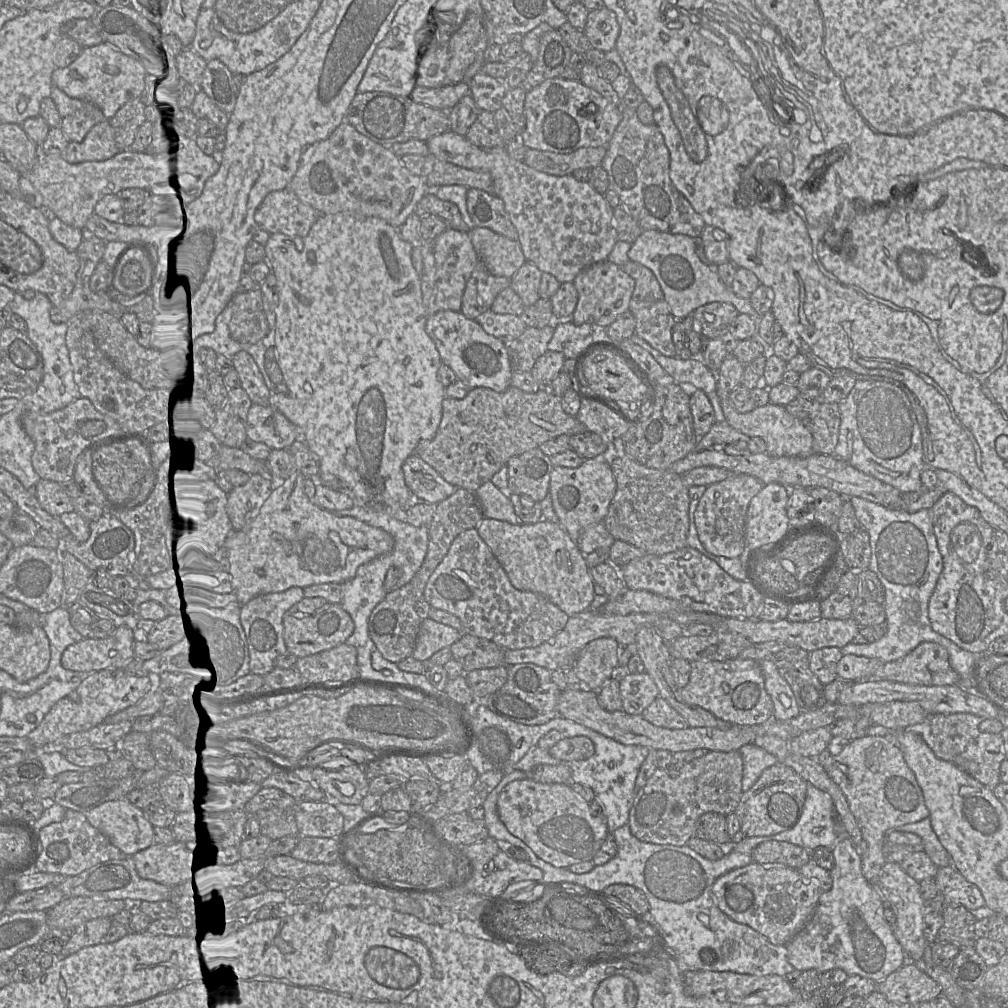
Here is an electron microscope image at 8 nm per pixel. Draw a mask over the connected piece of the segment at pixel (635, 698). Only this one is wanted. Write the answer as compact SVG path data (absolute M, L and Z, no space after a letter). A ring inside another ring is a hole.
M645 671L639 674L618 672L623 710L631 715L642 712L659 697L653 678Z

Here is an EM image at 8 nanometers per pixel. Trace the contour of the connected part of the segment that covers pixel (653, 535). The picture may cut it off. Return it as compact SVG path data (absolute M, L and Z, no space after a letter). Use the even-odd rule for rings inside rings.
M627 455L612 456L610 467L616 481L616 492L603 523L613 538L652 555L664 555L688 546L690 498L689 487L684 484L682 475L670 470L649 468Z

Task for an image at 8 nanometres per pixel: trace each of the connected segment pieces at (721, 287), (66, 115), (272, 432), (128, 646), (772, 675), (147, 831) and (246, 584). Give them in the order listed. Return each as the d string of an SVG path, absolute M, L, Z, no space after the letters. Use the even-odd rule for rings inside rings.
M645 230L632 243L628 257L653 272L676 321L682 321L698 307L711 302L730 303L739 313L753 320L759 321L761 317L749 299L738 297L722 282L714 267L700 261L695 253L695 240L688 235Z
M53 86L51 92L61 117L61 130L70 142L81 142L96 124L106 118L96 105L71 98L59 88Z
M253 403L247 413L246 435L270 449L287 449L299 437L296 427L277 408Z
M133 625L118 626L115 632L106 638L83 638L69 645L62 653L62 666L71 671L92 673L104 669L122 669L134 657L135 628Z
M765 658L761 660L760 667L764 676L766 691L774 705L772 720L786 721L798 716L801 710L794 693L779 673L773 659Z
M126 798L104 802L84 815L128 857L153 844L153 825L143 810Z
M293 468L281 484L274 485L258 514L224 541L229 592L240 605L258 595L294 586L342 584L352 579L361 565L393 549L394 539L383 529L354 517L337 516L316 505L303 491L304 480L301 472Z

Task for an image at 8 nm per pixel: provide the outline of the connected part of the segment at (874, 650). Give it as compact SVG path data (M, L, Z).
M851 497L848 499L850 500L850 502L855 510L856 517L859 520L859 522L861 523L862 529L866 530L869 534L870 546L871 546L871 561L870 561L869 569L877 575L877 577L879 578L879 580L881 581L881 583L883 584L883 586L885 588L885 595L886 595L885 596L885 614L886 614L886 621L888 624L888 631L885 634L885 636L883 636L881 639L876 640L872 644L849 643L841 648L842 654L843 655L853 654L856 656L875 658L875 659L881 660L882 662L887 663L887 662L891 662L891 661L894 661L894 660L897 660L897 659L900 659L902 657L906 656L908 653L910 653L913 649L915 649L919 644L921 644L923 642L934 642L934 643L937 643L937 644L943 646L947 650L947 652L949 654L950 666L960 676L959 684L957 686L959 686L962 689L971 688L971 674L970 674L970 671L968 670L967 661L970 662L971 660L973 660L973 658L976 658L974 655L984 655L984 654L975 654L975 653L972 653L972 652L969 652L969 651L966 651L966 650L960 648L959 646L957 646L955 643L953 643L949 639L936 633L932 629L931 623L929 620L929 612L928 612L929 601L935 590L935 587L936 587L937 581L941 575L941 572L943 570L943 558L938 549L937 539L934 534L933 524L931 521L931 509L921 509L920 511L917 511L915 513L908 513L906 511L896 511L893 509L887 509L879 504L876 504L874 502L868 501L868 500L860 498L860 497Z

